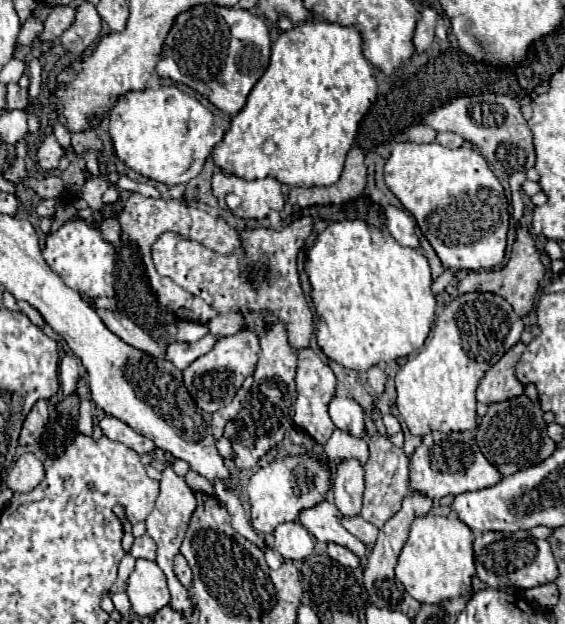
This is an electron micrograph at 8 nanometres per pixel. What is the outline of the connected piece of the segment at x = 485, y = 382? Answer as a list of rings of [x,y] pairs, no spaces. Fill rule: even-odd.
[[[524,342],[514,344],[480,380],[476,398],[478,402],[492,404],[492,402],[502,402],[514,396],[524,394],[524,384],[514,376],[514,366],[520,360],[522,352],[526,350]]]

